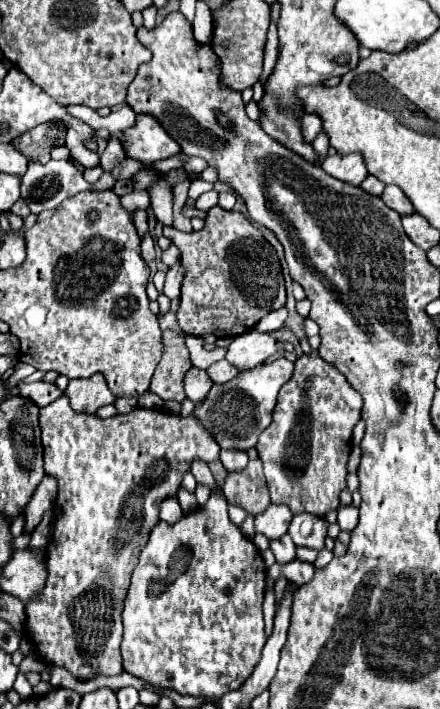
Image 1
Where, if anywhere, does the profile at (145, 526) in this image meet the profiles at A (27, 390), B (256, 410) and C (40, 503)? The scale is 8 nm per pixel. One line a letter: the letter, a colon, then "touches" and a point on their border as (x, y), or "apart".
A: touches (51, 402)
B: touches (207, 429)
C: touches (56, 488)

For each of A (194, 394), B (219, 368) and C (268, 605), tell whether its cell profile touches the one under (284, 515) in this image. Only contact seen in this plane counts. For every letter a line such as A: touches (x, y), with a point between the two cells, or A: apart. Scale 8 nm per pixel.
A: apart
B: apart
C: apart

